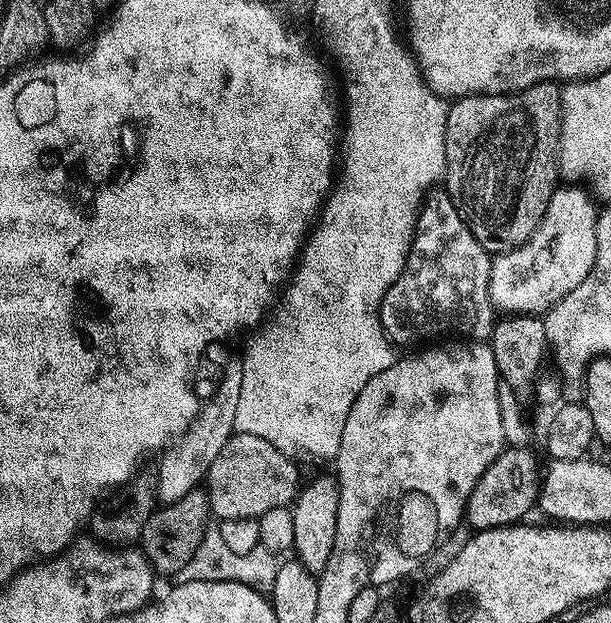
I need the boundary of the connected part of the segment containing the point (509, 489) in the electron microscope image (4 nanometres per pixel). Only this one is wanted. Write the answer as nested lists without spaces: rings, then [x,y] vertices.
[[[510,445],[504,447],[497,460],[485,470],[481,480],[474,486],[474,490],[470,494],[470,500],[467,501],[465,522],[466,525],[471,525],[470,529],[472,531],[491,530],[495,526],[510,526],[524,519],[521,517],[529,513],[531,508],[533,510],[536,507],[539,499],[539,490],[542,486],[542,475],[541,466],[539,470],[539,462],[533,451],[532,447],[525,446]]]

